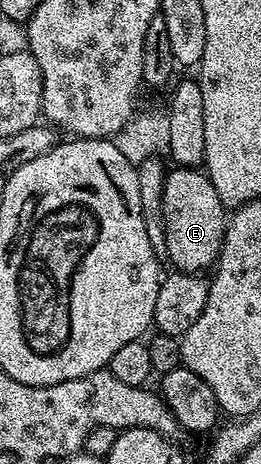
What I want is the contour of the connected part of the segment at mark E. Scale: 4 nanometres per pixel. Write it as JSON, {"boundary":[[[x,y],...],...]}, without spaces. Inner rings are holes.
{"boundary":[[[176,167],[173,170],[164,179],[162,244],[179,272],[199,274],[217,264],[220,248],[224,245],[226,207],[218,191],[214,191],[214,183],[207,172],[196,167]]]}

